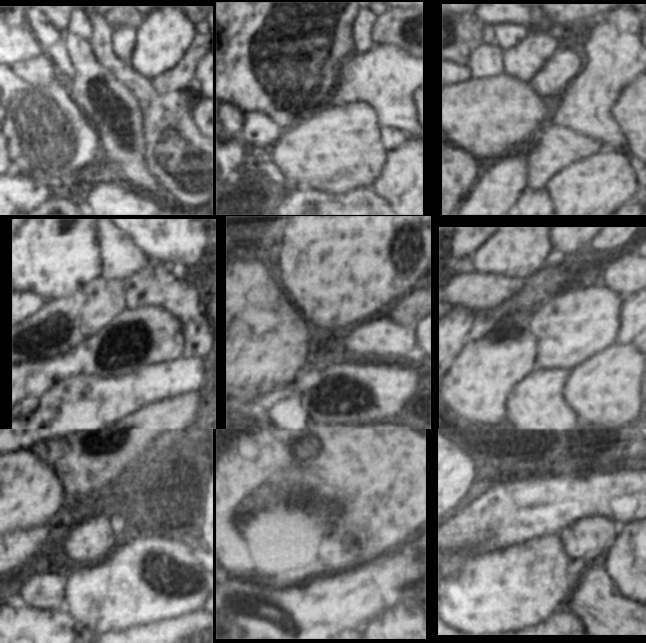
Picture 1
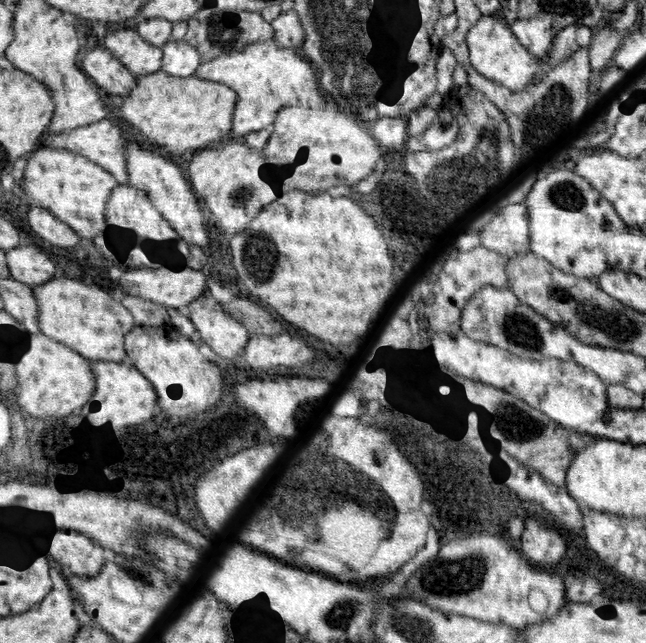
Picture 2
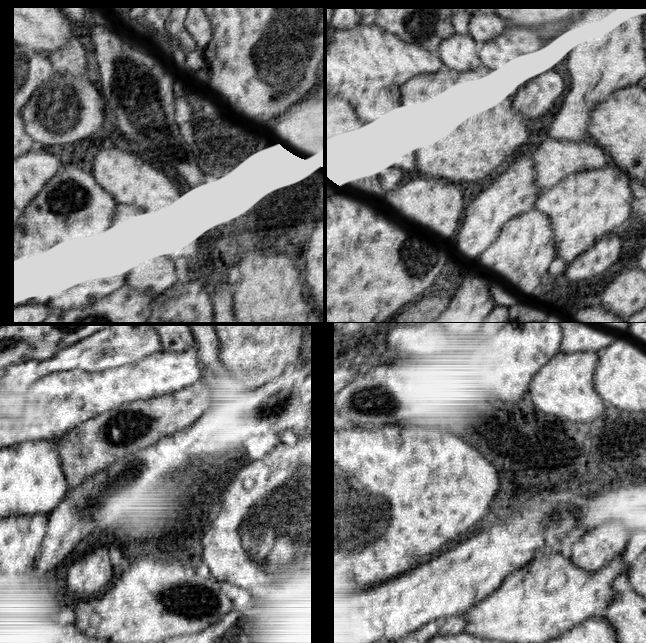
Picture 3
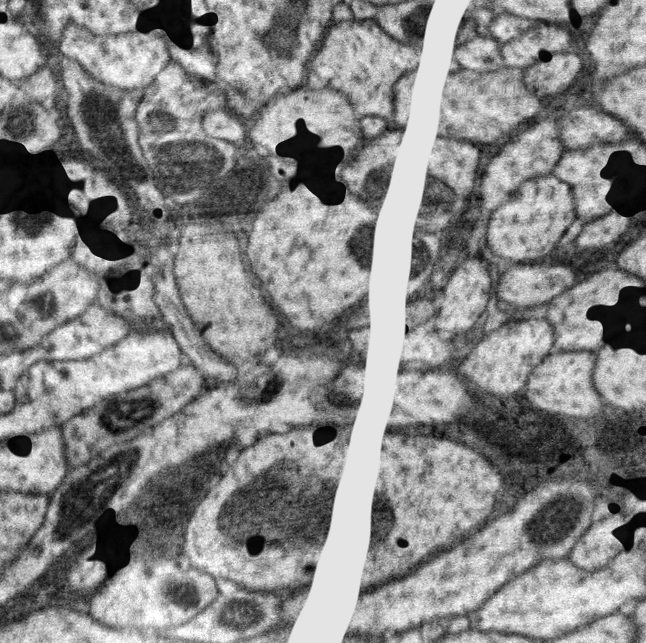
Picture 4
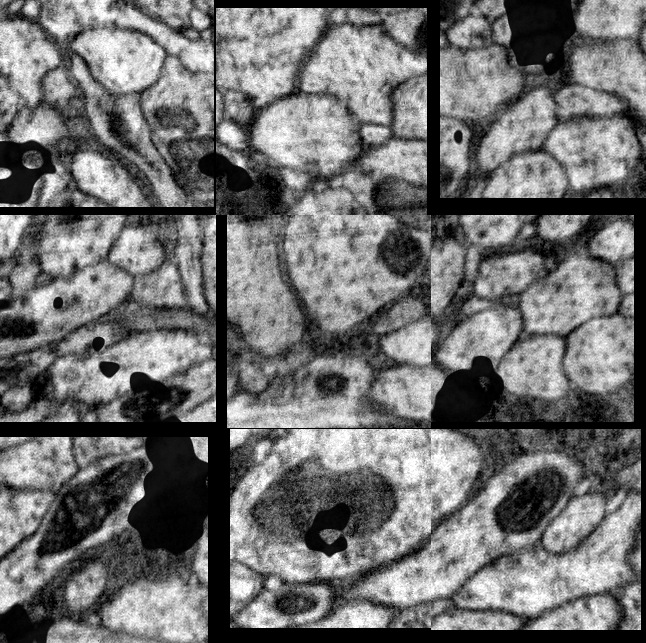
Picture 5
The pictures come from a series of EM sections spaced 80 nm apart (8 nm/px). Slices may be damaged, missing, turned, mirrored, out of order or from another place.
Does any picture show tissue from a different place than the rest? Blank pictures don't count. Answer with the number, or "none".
none

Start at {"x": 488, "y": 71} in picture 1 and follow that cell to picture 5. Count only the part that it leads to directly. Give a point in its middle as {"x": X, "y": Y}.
{"x": 473, "y": 32}

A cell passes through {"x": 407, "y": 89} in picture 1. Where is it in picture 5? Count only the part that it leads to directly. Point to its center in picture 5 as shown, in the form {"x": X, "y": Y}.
{"x": 361, "y": 66}

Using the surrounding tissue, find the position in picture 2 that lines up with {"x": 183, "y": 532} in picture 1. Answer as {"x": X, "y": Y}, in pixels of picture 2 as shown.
{"x": 450, "y": 525}

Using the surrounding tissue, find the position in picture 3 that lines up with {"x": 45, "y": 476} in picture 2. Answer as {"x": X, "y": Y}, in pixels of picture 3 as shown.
{"x": 633, "y": 473}

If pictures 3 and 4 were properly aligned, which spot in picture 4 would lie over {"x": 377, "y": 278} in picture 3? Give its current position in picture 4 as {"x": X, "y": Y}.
{"x": 332, "y": 269}

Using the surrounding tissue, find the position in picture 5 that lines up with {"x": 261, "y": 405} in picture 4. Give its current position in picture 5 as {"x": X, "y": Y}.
{"x": 287, "y": 407}

